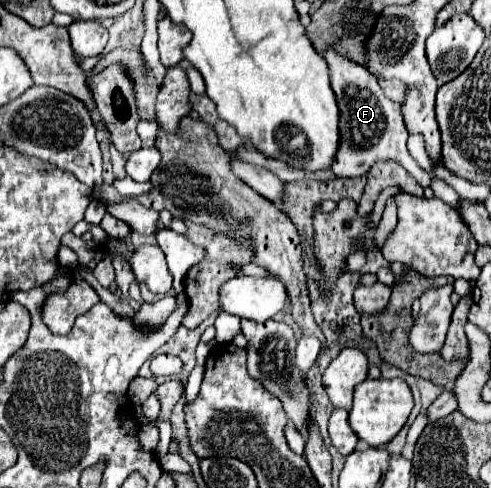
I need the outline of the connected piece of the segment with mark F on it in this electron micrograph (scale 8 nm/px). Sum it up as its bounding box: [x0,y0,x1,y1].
[323,47,431,187]

